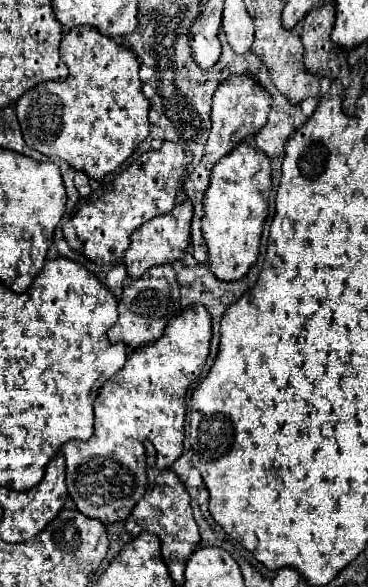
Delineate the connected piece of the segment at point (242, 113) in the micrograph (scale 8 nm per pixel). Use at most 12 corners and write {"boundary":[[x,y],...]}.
{"boundary":[[229,76],[213,94],[201,164],[185,176],[191,244],[207,264],[201,232],[211,168],[267,122],[269,92]]}

